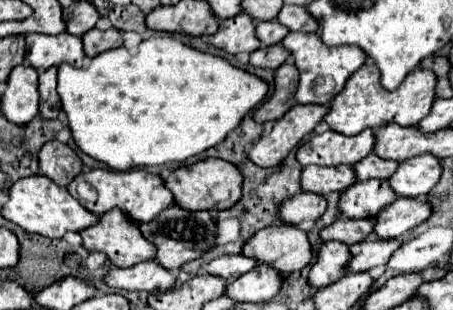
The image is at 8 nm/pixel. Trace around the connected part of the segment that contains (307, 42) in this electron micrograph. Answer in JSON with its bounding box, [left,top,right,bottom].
[283,31,367,103]

